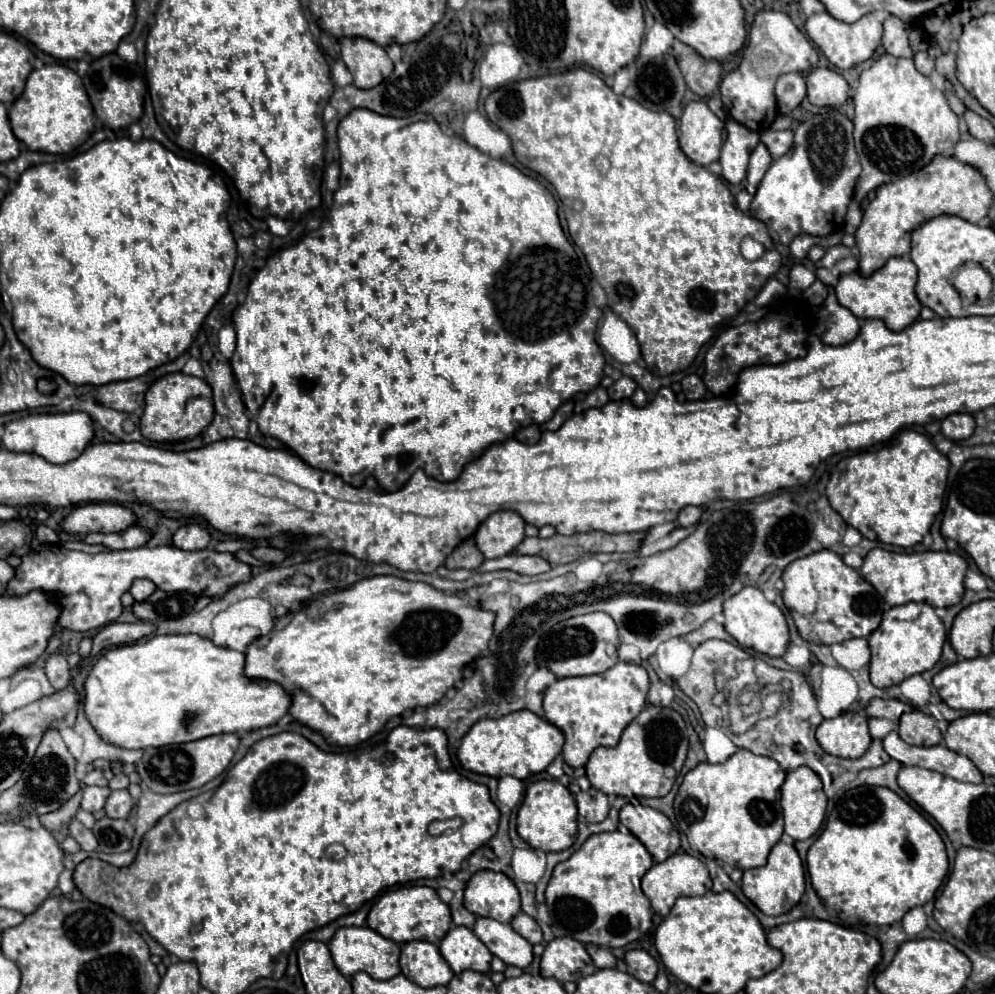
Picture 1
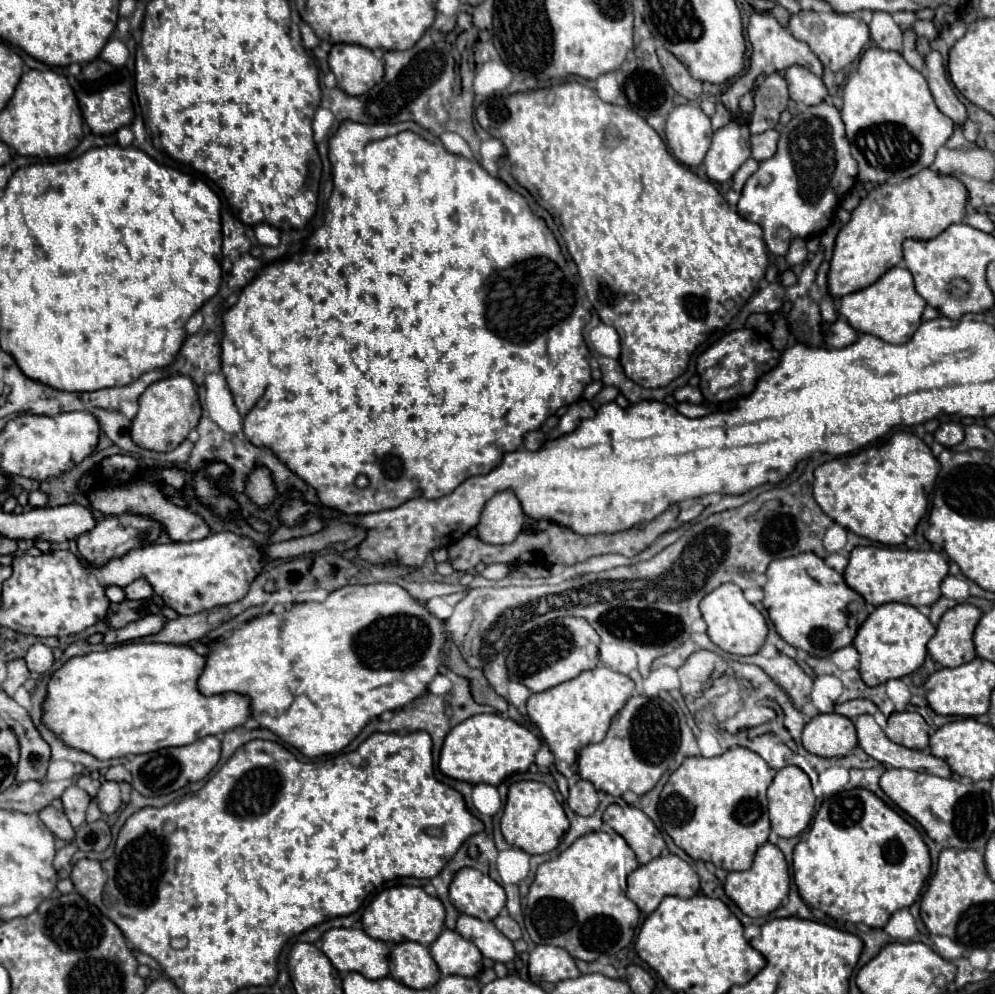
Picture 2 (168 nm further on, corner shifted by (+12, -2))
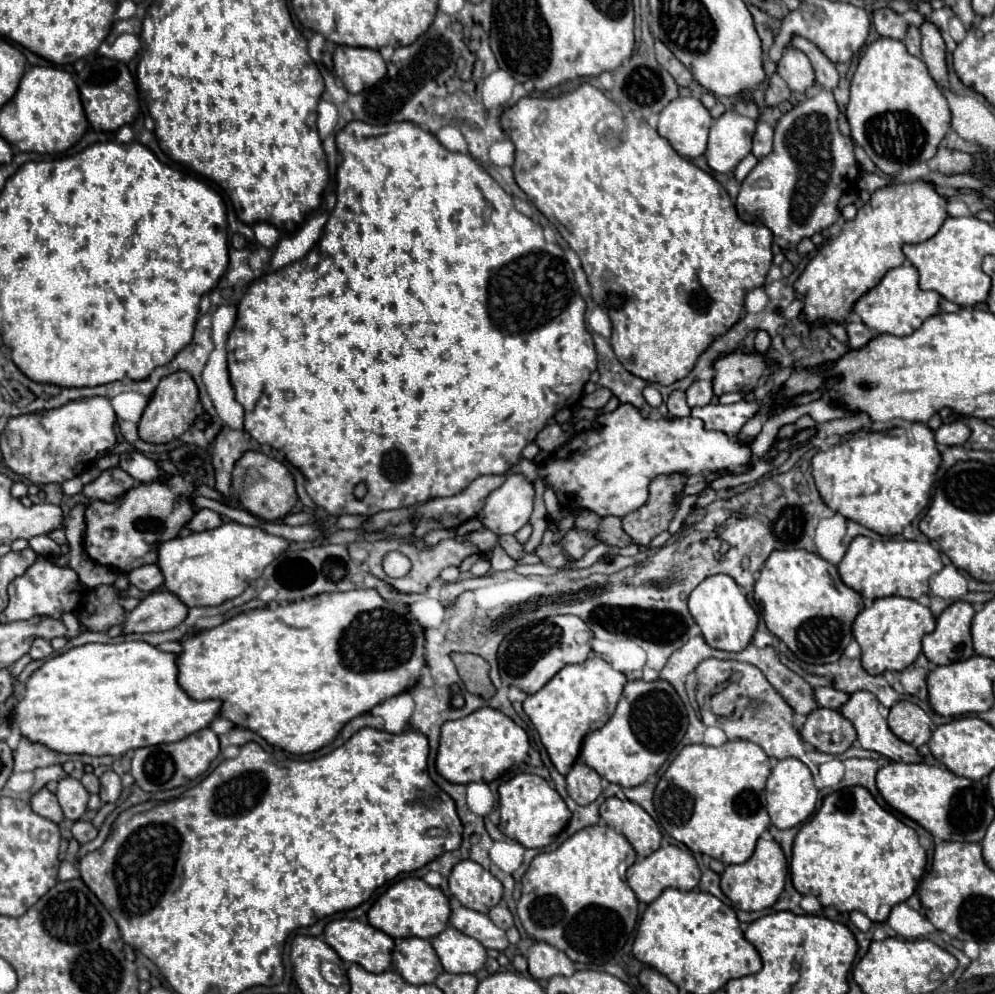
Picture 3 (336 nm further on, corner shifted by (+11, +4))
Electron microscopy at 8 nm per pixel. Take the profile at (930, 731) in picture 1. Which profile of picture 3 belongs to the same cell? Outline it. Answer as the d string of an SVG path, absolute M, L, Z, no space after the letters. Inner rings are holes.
M897 702L889 712L889 728L903 742L919 748L933 734L931 718L913 702Z

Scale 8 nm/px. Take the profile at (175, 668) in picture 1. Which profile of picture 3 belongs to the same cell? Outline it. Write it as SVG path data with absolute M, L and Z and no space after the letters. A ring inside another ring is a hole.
M117 642L117 644L85 644L65 654L49 658L25 682L23 698L13 706L11 716L17 720L21 734L29 742L39 742L61 754L89 756L123 756L129 750L177 742L217 718L221 702L191 700L177 684L177 656L159 652L147 642Z

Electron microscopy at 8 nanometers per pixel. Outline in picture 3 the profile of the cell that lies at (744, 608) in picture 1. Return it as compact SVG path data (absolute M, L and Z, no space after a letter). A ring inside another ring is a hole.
M715 574L705 578L691 594L689 594L689 612L693 620L699 624L705 642L711 648L727 650L727 652L741 652L749 646L755 628L757 628L757 614L749 606L747 598L741 594L739 586L733 582L731 576Z

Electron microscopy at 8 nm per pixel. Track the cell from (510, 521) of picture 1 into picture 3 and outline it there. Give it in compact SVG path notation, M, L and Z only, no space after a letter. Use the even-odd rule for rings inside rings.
M513 472L505 484L487 496L483 510L477 514L479 522L495 534L515 534L529 522L533 512L535 488L523 474Z

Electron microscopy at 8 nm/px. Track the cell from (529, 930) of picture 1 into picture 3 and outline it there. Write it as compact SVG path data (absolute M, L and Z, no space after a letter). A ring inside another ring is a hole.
M499 902L495 908L489 910L489 918L493 920L495 926L499 926L501 930L509 930L513 926L513 916L511 912L507 910L507 904L505 902Z

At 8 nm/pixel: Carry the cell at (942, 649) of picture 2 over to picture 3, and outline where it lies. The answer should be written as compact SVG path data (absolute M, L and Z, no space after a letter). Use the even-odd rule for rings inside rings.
M953 602L943 614L937 618L937 628L933 634L923 638L923 654L935 666L959 662L971 658L971 620L975 610L969 602Z

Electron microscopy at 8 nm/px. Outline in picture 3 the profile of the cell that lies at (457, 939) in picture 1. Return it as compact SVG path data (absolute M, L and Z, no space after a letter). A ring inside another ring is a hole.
M447 926L441 934L431 938L431 944L441 958L445 972L451 974L475 974L485 966L487 952L471 936L461 934L453 926Z

